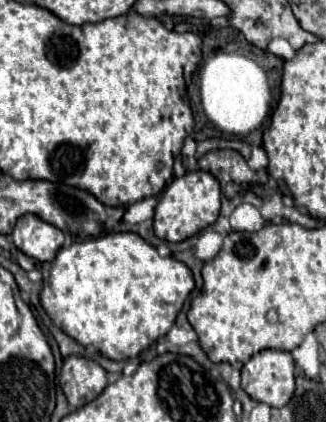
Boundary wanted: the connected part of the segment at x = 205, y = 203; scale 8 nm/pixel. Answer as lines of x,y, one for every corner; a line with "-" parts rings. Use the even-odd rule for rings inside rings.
205,171
185,173
183,177
171,181
171,185
165,189
163,197
155,207
155,219
153,219
155,235
169,243
185,241
195,233
207,229
209,225
213,225
219,217
219,209
221,209
221,189
217,185
217,179

